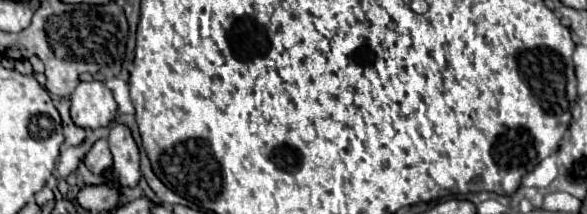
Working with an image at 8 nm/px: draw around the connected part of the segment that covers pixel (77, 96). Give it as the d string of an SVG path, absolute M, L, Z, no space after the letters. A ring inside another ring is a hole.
M98 80L80 82L72 92L70 100L70 114L74 124L86 130L108 126L118 114L118 104L112 90Z

